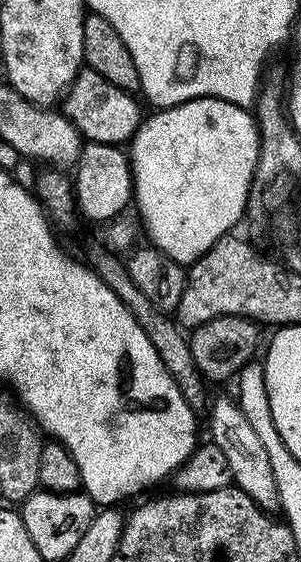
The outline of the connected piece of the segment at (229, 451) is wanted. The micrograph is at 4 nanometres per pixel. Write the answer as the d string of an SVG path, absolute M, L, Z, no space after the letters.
M232 397L230 398L212 399L207 413L208 437L216 446L223 448L223 456L227 456L227 464L231 468L233 477L232 485L247 492L247 496L251 496L251 500L255 500L255 504L261 510L276 511L281 501L275 484L275 472L271 472L271 460L267 460L267 448L263 448L255 428L251 428L247 416L243 416L240 405Z

